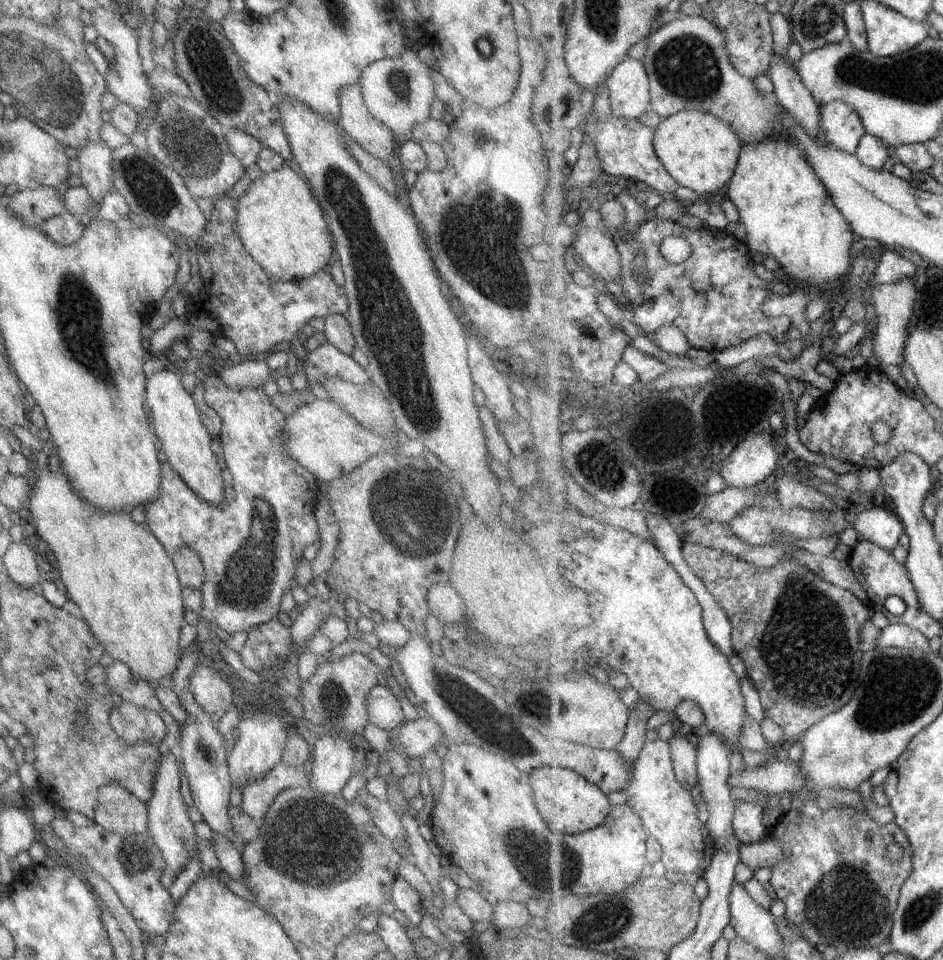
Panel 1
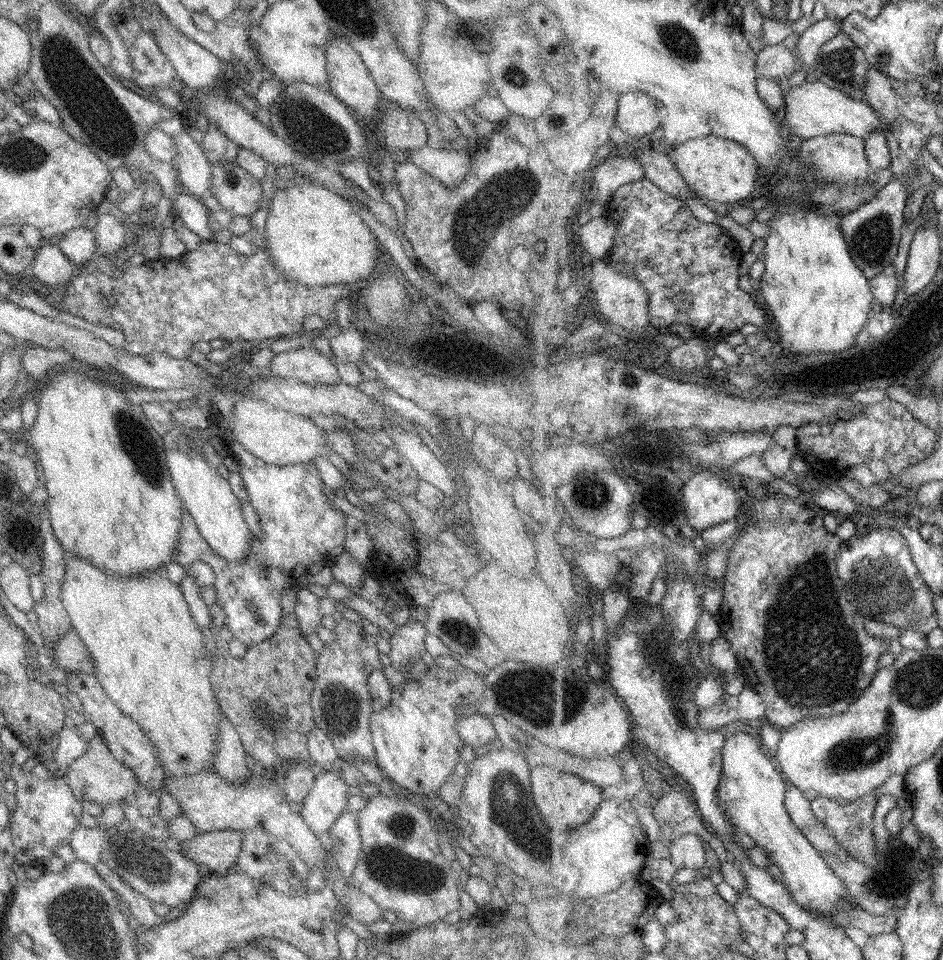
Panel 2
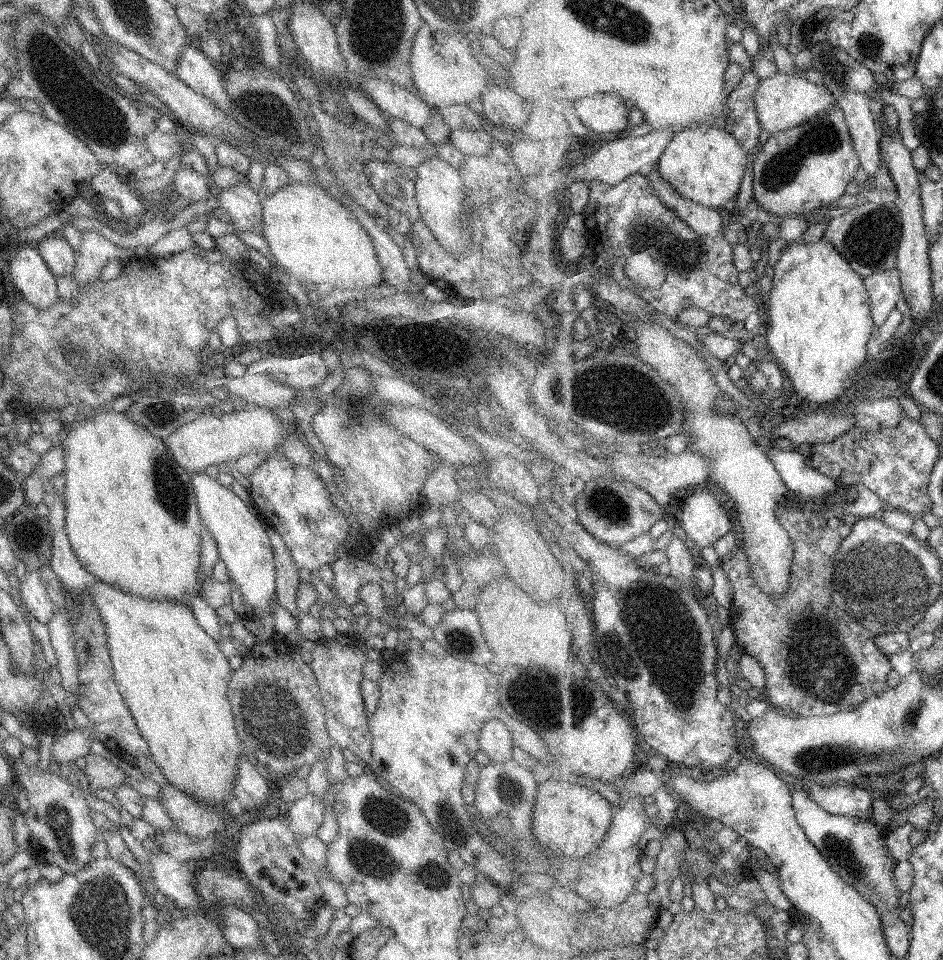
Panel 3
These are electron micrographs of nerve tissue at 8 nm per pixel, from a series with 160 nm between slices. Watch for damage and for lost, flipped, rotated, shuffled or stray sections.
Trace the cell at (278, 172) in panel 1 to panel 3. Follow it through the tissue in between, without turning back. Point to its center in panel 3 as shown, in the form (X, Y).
(312, 237)

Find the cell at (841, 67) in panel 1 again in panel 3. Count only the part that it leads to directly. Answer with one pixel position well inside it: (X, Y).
(784, 102)

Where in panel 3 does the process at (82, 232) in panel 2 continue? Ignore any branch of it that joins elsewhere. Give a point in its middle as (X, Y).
(56, 252)

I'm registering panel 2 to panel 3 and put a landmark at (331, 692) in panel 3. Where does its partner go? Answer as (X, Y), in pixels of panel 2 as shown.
(331, 690)

